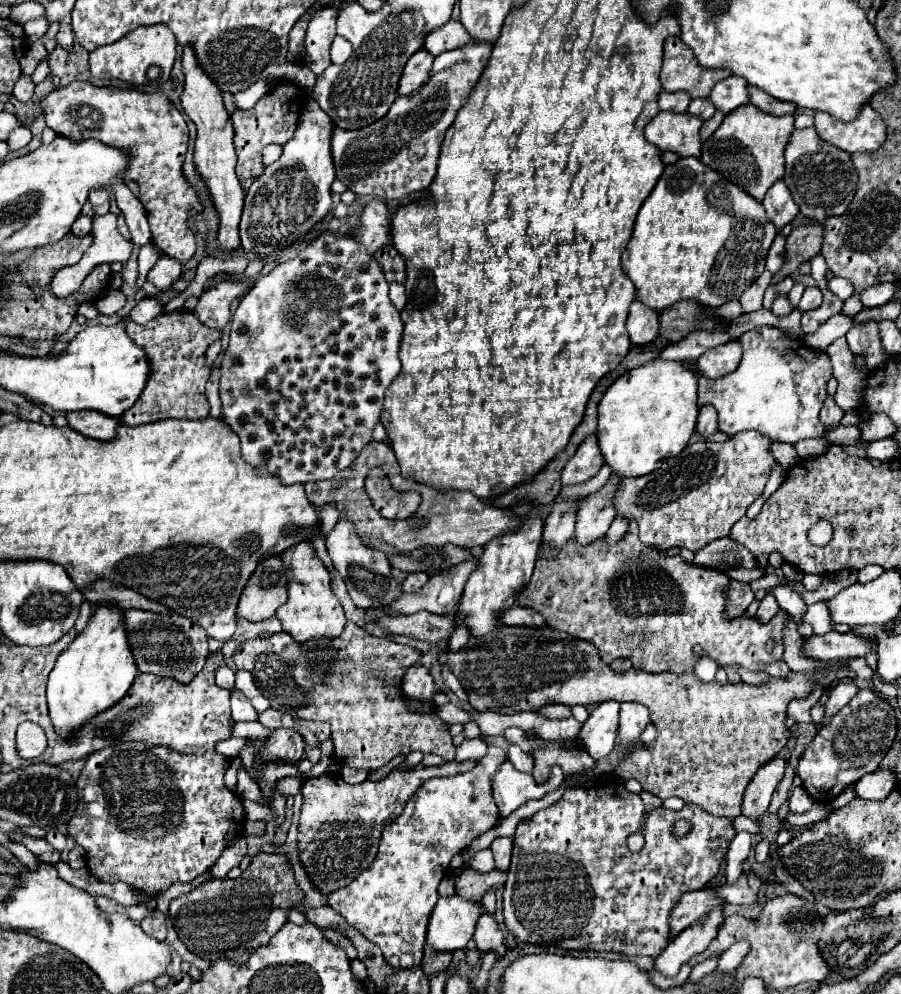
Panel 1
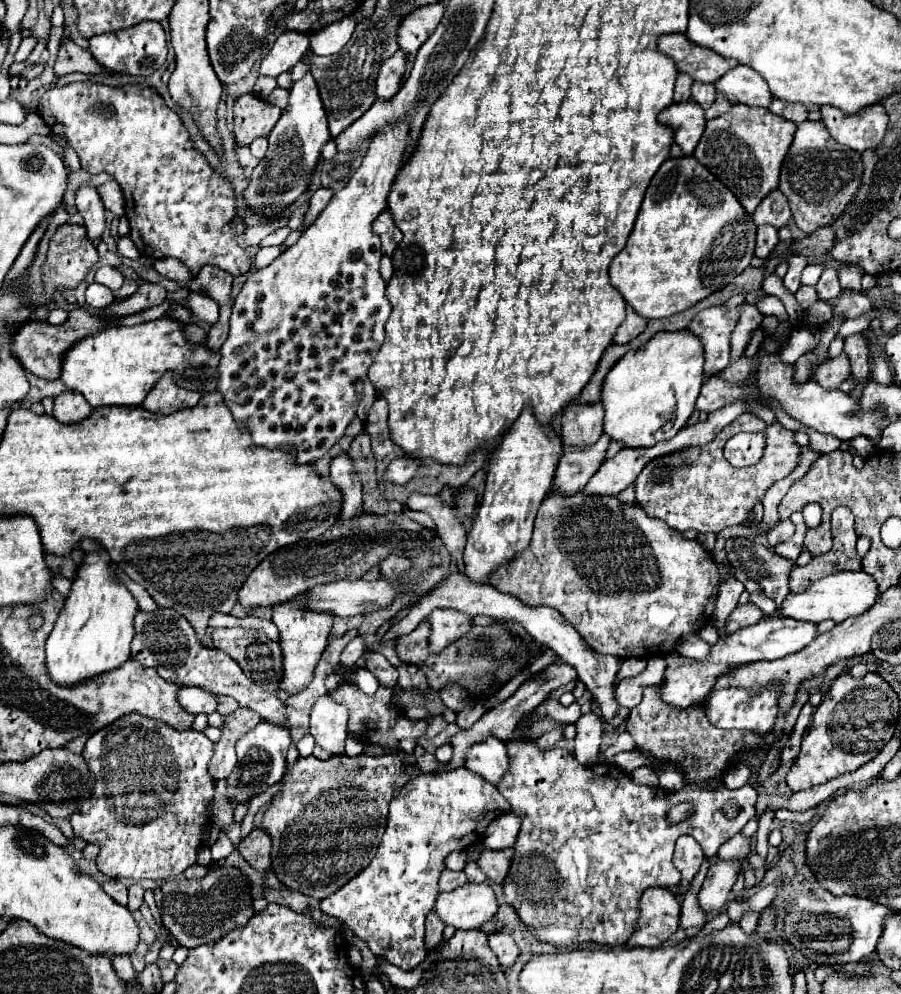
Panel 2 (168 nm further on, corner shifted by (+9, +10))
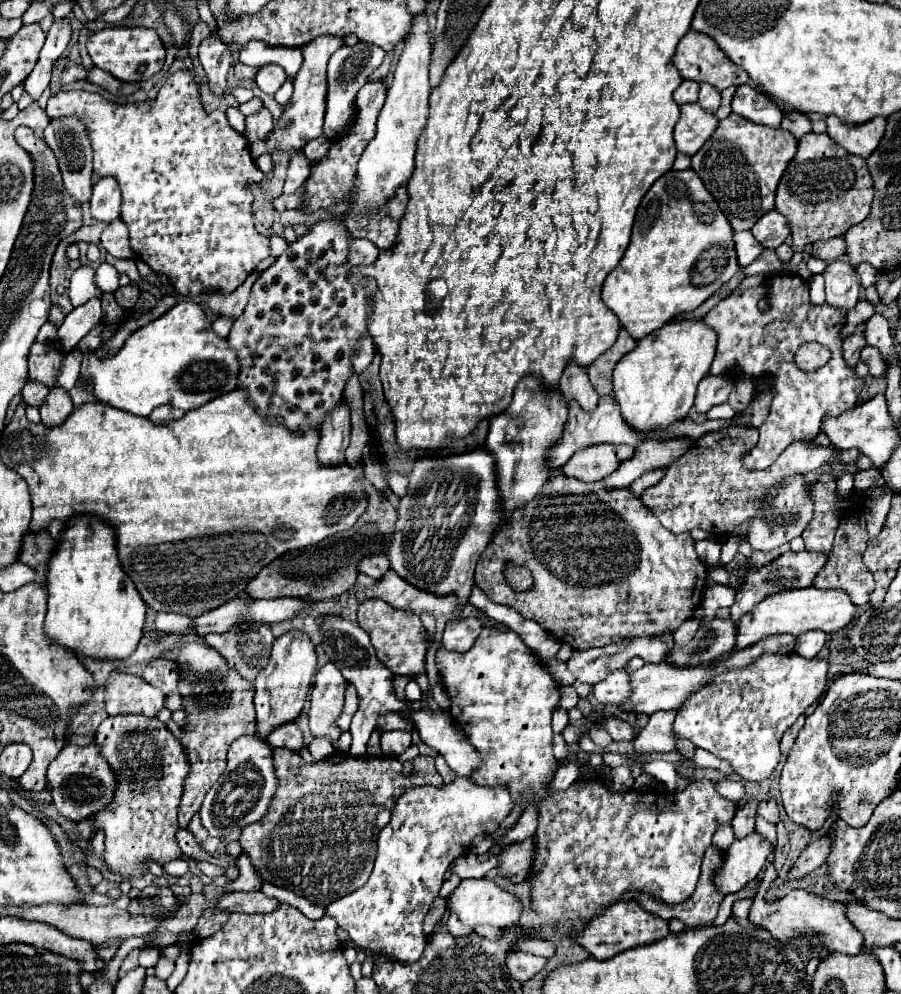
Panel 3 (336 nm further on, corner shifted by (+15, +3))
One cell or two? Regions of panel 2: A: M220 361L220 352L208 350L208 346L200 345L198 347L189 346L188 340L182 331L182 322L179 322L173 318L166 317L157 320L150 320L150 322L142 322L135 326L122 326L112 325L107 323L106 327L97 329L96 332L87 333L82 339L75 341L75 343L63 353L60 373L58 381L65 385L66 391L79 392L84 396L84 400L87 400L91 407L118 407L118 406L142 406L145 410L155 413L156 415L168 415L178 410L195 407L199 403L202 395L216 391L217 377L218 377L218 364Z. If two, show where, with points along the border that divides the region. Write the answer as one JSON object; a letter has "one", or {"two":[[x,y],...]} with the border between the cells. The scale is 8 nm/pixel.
{"A":{"two":[[202,394],[179,386],[174,381],[174,373],[168,370],[150,388],[140,405]]}}

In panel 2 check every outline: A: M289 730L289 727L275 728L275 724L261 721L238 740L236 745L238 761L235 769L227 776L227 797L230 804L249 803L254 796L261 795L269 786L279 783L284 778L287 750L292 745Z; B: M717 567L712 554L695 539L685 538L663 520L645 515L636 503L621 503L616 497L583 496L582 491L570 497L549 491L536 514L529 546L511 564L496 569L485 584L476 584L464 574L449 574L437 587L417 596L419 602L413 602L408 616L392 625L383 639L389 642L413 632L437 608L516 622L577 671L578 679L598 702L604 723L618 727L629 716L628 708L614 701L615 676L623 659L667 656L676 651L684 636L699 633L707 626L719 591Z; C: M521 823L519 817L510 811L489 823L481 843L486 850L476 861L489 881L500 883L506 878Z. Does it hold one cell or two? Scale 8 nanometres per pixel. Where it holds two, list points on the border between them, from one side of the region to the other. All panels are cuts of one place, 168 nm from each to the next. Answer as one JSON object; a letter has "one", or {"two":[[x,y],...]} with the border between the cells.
{"A":"one","B":{"two":[[490,582],[500,591],[510,593],[528,605],[549,605],[593,650],[622,659]]},"C":{"two":[[513,847],[499,849],[486,849]]}}

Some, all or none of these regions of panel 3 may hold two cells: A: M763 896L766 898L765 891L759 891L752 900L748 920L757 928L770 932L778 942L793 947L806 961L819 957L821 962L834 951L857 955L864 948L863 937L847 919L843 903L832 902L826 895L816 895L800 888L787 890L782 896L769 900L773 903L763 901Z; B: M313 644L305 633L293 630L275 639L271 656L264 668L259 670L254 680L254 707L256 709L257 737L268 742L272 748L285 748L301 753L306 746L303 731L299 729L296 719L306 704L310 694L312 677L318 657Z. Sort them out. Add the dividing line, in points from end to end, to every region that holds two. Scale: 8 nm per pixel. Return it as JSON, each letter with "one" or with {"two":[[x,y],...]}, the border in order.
{"A":"one","B":{"two":[[294,722],[291,721],[277,726],[268,735],[268,741]]}}

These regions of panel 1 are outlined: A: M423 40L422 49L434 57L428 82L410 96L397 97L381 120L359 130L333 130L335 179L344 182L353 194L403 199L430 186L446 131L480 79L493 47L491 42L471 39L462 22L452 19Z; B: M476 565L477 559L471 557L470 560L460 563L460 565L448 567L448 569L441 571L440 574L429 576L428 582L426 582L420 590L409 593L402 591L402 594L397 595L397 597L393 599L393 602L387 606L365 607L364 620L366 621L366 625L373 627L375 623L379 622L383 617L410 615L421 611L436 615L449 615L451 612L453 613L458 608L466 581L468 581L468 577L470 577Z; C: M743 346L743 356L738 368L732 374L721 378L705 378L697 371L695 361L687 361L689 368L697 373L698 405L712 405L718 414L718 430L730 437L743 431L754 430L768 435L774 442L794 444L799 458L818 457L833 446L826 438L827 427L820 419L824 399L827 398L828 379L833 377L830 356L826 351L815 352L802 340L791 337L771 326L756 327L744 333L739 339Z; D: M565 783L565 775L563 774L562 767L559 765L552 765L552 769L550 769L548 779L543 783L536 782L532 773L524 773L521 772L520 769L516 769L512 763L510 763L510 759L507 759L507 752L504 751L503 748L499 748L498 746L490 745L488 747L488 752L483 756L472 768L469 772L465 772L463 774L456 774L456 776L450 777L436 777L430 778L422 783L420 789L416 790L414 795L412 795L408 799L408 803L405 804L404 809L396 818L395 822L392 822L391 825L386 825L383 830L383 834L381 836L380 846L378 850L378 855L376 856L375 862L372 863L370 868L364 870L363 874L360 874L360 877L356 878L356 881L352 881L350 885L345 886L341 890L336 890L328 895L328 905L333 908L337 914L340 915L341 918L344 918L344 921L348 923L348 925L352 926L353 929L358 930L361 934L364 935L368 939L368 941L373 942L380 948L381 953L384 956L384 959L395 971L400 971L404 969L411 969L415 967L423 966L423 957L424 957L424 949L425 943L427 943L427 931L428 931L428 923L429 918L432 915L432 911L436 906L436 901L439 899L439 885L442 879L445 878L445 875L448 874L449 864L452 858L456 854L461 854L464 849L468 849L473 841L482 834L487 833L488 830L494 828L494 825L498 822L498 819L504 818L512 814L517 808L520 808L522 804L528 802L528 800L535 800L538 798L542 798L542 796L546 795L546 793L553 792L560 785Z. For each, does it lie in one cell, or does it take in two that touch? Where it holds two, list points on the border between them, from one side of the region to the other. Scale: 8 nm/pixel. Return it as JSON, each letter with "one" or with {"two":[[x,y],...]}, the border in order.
{"A":{"two":[[470,38],[462,45],[442,51],[434,57]]},"B":"one","C":{"two":[[824,435],[801,437],[793,443]]},"D":{"two":[[506,758],[491,777],[493,802],[501,817]]}}

